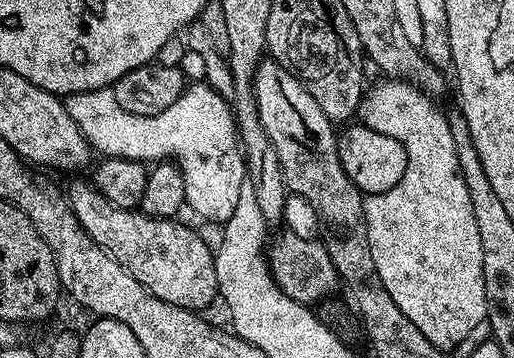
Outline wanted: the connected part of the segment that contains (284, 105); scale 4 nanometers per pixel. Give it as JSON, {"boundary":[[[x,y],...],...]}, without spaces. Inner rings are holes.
{"boundary":[[[277,62],[259,63],[254,76],[254,93],[260,110],[260,122],[276,146],[278,161],[286,179],[286,187],[293,195],[302,196],[318,212],[323,225],[331,224],[324,232],[324,243],[336,266],[341,283],[350,290],[359,289],[365,272],[371,273],[373,265],[366,260],[365,212],[360,206],[358,187],[344,174],[338,153],[335,125],[312,98],[306,85]]]}

